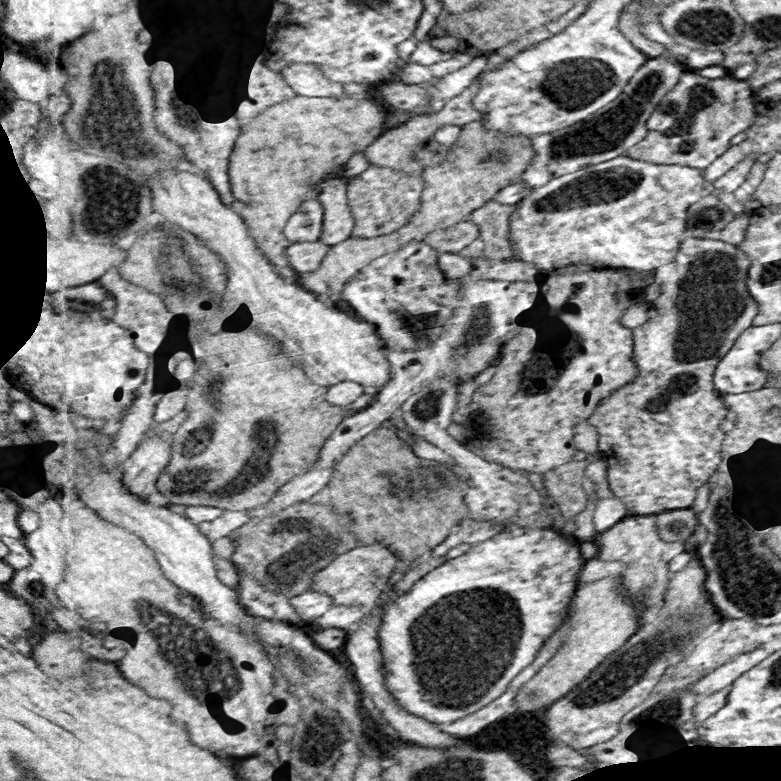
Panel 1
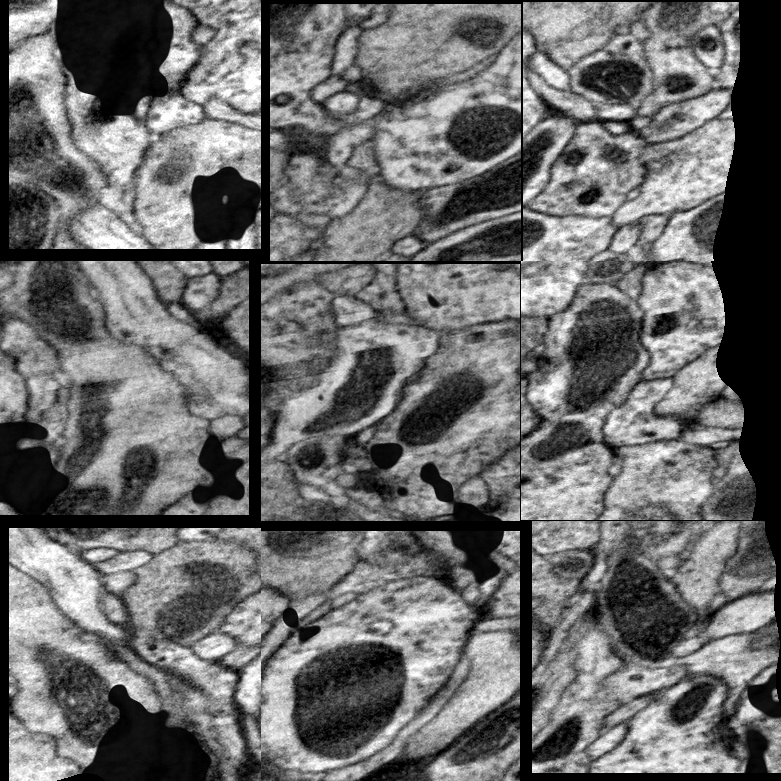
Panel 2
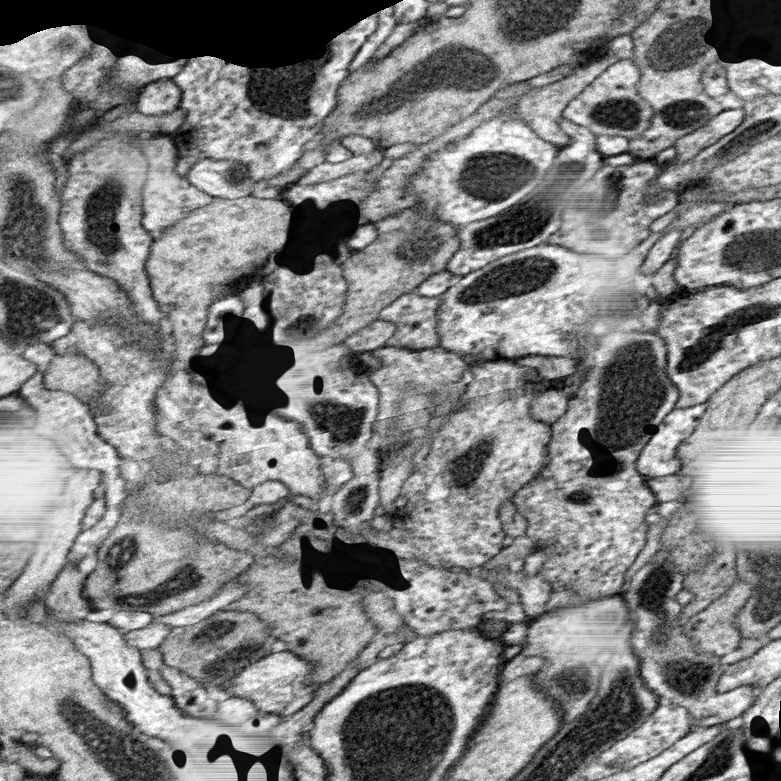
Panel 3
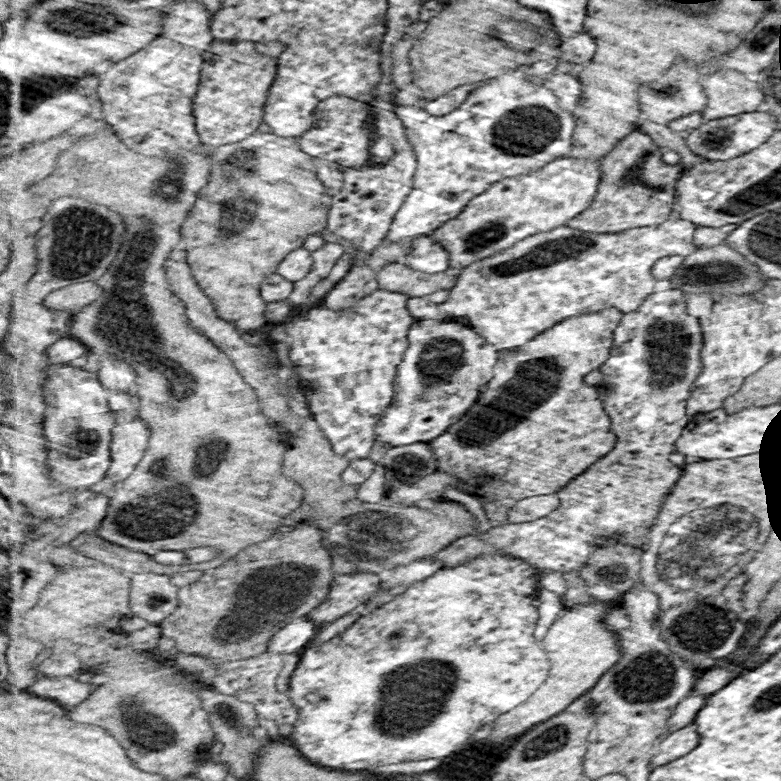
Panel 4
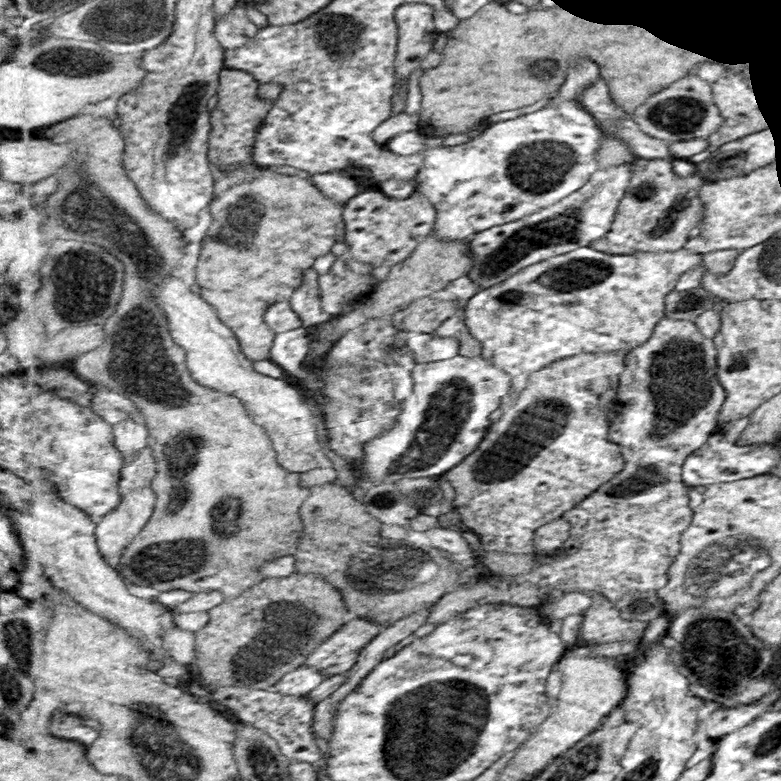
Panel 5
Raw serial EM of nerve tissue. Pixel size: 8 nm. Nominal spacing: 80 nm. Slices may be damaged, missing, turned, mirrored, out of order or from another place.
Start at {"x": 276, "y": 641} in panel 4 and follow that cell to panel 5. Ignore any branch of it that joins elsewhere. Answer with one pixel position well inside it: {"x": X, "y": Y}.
{"x": 305, "y": 681}

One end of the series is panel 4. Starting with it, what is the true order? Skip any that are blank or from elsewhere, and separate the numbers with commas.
4, 5, 2, 1, 3

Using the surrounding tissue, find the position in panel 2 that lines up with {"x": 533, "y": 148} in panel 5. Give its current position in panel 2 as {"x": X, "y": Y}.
{"x": 474, "y": 111}

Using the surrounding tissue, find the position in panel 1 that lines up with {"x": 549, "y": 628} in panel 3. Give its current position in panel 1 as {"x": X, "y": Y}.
{"x": 619, "y": 538}

